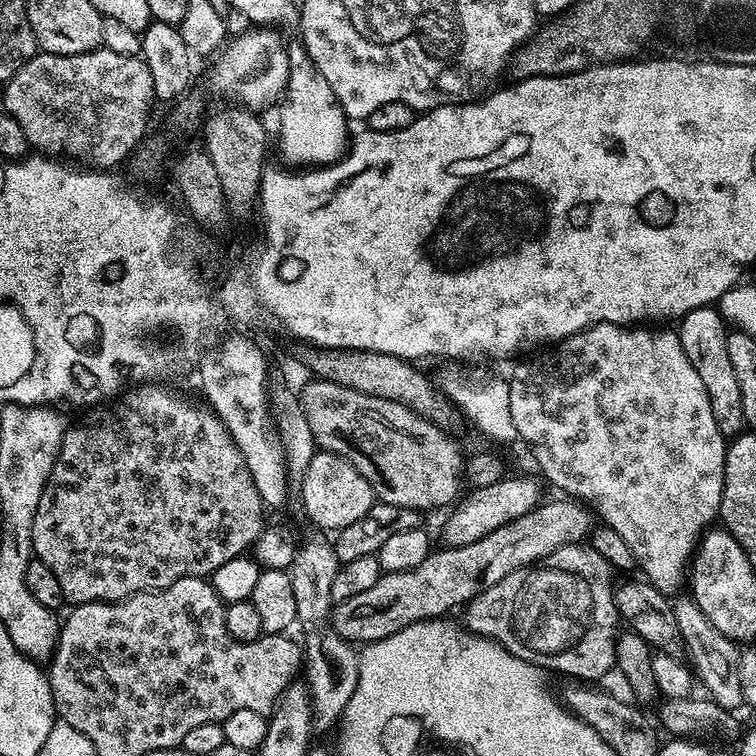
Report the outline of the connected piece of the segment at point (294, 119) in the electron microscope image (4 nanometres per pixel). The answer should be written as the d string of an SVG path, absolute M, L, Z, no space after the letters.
M300 62L300 70L298 74L288 74L288 87L284 90L284 95L282 97L282 105L284 104L284 109L280 112L280 152L289 160L289 165L292 166L327 166L329 164L336 163L337 160L341 159L345 155L346 149L350 144L350 135L348 136L348 127L350 127L350 121L347 116L345 116L344 111L337 104L334 94L330 90L330 84L326 82L326 78L322 78L322 74L314 66L314 62Z

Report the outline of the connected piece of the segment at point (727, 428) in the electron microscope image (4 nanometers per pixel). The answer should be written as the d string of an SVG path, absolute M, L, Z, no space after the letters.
M715 307L695 308L679 317L678 331L682 350L690 358L690 366L698 370L702 386L710 398L710 410L714 410L714 422L726 438L735 438L745 431L744 411L742 410L742 390L738 390L738 378L734 375L734 366L730 366L730 350L726 350L729 325Z

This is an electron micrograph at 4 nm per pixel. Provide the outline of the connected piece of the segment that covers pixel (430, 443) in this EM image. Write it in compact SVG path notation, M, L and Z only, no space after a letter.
M319 378L309 381L298 395L317 449L346 458L370 482L379 503L425 510L451 505L457 499L465 457L441 425L398 402L362 394L350 386Z

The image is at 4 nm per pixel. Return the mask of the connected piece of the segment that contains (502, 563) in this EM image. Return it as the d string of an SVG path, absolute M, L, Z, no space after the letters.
M559 498L541 503L532 508L522 518L514 518L506 522L506 526L498 526L498 530L490 530L486 538L478 538L478 542L450 548L447 546L437 547L428 553L428 556L414 570L402 570L401 572L385 572L370 586L370 590L362 590L348 600L339 601L330 613L332 620L331 631L343 640L356 646L373 644L375 640L390 638L390 634L398 634L411 624L417 624L423 620L439 620L452 614L455 608L463 609L478 594L490 590L490 586L498 586L506 574L514 574L519 568L529 568L537 560L546 558L554 550L558 550L563 544L579 544L589 535L590 512L583 503L571 498Z

